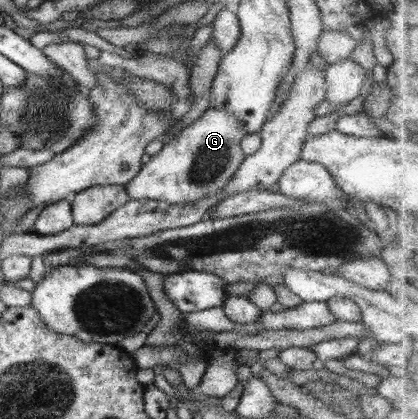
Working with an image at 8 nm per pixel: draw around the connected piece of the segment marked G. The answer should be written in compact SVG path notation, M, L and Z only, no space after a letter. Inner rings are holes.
M217 108L205 110L196 122L182 128L142 165L137 176L124 186L128 196L168 203L192 203L210 197L229 182L246 157L240 144L247 134L244 124L232 112Z

